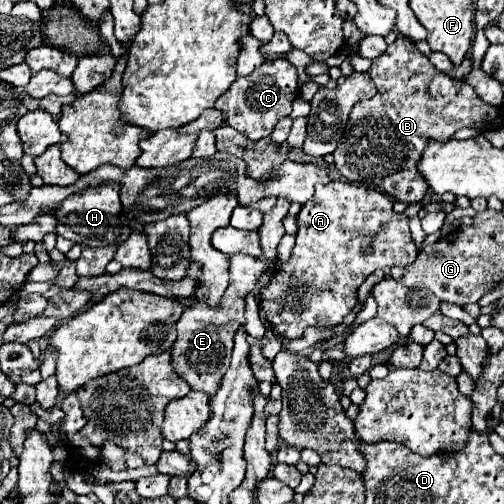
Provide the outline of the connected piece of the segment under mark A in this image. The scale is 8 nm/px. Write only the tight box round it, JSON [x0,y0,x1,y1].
[258,182,418,340]

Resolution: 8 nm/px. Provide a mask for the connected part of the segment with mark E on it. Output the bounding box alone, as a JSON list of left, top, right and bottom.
[172,254,272,398]

